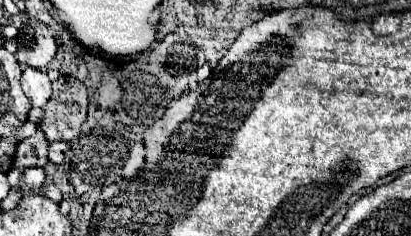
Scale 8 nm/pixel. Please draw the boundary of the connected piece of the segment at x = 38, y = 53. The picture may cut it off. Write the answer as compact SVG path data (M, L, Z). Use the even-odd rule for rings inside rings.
M31 21L19 29L17 35L17 61L25 67L43 69L57 53L57 39L45 23Z

